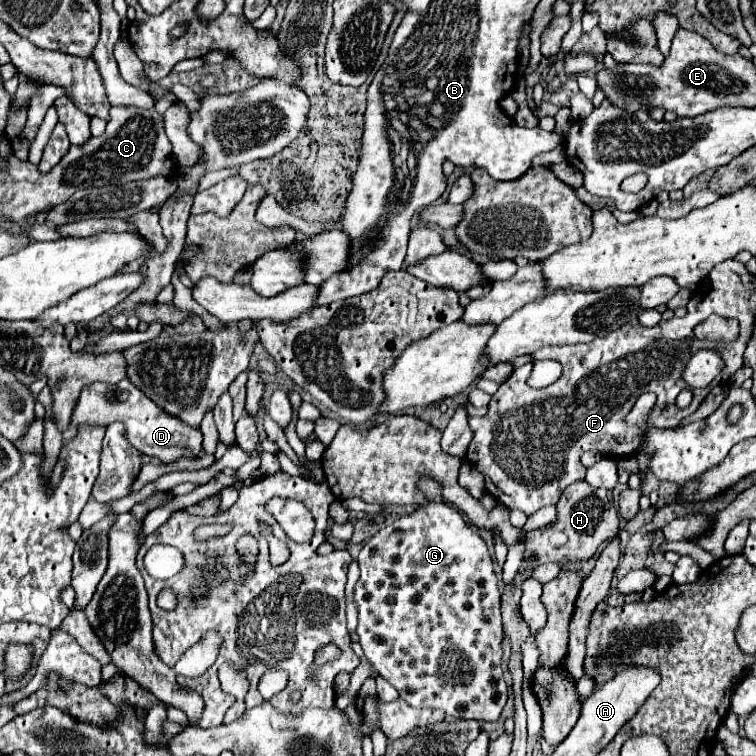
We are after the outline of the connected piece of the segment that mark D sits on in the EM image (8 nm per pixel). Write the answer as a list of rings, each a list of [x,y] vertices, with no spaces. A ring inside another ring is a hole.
[[[128,379],[116,383],[116,385],[104,385],[104,383],[92,383],[82,389],[80,399],[72,411],[72,425],[76,429],[80,427],[106,427],[114,421],[124,423],[126,437],[138,451],[156,457],[162,463],[176,461],[180,457],[198,457],[202,453],[202,433],[198,429],[192,429],[190,425],[184,425],[180,417],[172,417],[170,413],[164,413],[154,401],[150,401],[140,389],[136,389]]]

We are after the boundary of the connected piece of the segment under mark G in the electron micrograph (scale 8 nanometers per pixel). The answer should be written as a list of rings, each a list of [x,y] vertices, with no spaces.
[[[424,475],[418,489],[428,503],[380,529],[358,555],[360,579],[354,587],[354,603],[358,607],[356,633],[362,651],[378,675],[394,685],[408,705],[442,709],[446,715],[460,719],[496,721],[506,703],[508,685],[500,667],[504,631],[494,561],[486,541],[440,497],[440,481]]]

